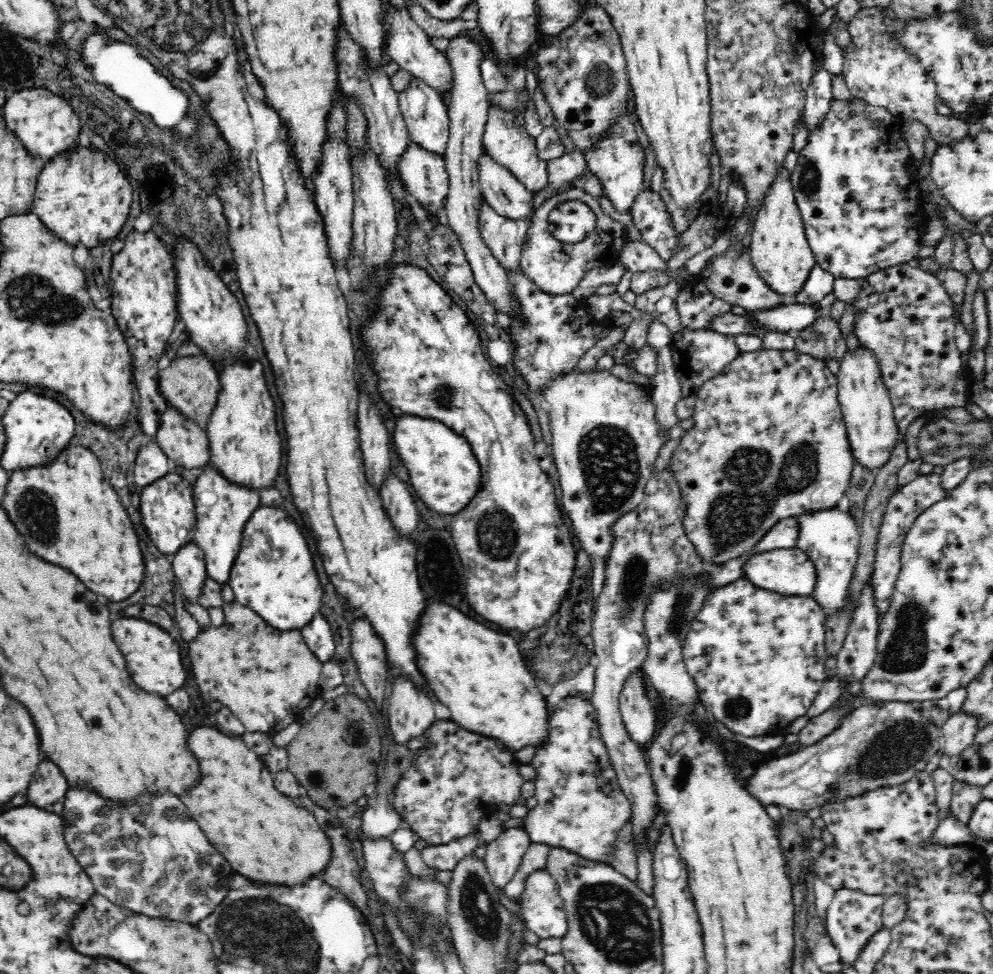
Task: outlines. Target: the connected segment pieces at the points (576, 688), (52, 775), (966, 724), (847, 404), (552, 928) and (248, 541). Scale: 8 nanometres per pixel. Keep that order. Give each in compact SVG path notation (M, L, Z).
M592 658L590 663L581 668L580 671L573 673L568 678L562 677L562 682L553 687L552 694L547 698L548 706L557 706L558 702L573 693L590 696L594 692L596 681L594 661L594 658Z
M42 760L38 766L38 772L34 774L28 786L28 802L45 808L58 802L62 796L65 796L68 789L66 778L60 774L60 768L50 760Z
M958 713L944 722L942 727L942 746L940 755L956 758L964 754L966 748L974 743L977 734L977 719L969 714Z
M860 348L854 354L847 352L840 364L837 387L839 392L837 397L855 462L860 463L868 471L876 472L889 461L901 432L897 428L891 395L883 383L879 363L870 350Z
M547 870L528 875L519 898L525 926L540 938L562 938L568 930L558 885Z
M260 506L252 514L252 518L248 520L248 524L244 528L244 540L242 540L240 554L232 566L232 572L229 574L227 583L232 588L236 601L242 606L256 611L268 625L276 627L278 630L301 630L320 610L322 585L319 581L319 575L314 569L314 562L310 556L310 546L304 540L296 522L292 518L288 518L288 514L282 512L280 508Z

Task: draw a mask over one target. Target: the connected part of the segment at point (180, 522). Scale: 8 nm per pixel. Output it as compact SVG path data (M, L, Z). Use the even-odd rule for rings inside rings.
M170 472L138 490L138 510L142 524L150 540L158 547L163 557L173 555L176 550L193 542L194 527L197 521L193 496L193 484L184 480L178 472Z

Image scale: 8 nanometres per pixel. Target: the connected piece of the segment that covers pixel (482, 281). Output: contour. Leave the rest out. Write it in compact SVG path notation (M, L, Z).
M463 34L451 39L445 54L453 68L453 89L451 90L450 104L447 105L449 118L449 134L447 147L443 156L447 175L449 176L449 193L446 198L447 223L456 234L466 261L470 264L474 282L486 300L498 313L510 316L514 310L513 289L510 288L507 271L500 266L498 259L492 255L480 235L480 207L482 196L479 187L478 159L484 154L482 144L483 132L487 120L488 103L487 88L480 77L480 62L484 60L482 48Z

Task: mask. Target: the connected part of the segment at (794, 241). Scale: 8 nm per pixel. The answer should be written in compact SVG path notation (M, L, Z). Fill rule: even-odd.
M778 168L768 191L753 220L754 230L749 245L751 262L768 287L794 301L795 296L804 288L812 268L816 266L815 255L807 244L804 222L796 205L788 170Z

